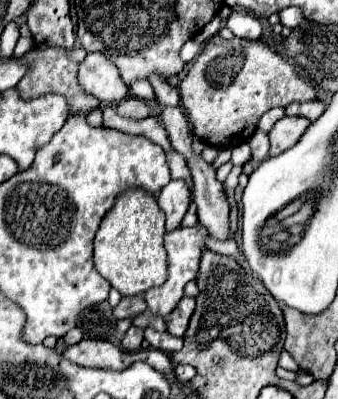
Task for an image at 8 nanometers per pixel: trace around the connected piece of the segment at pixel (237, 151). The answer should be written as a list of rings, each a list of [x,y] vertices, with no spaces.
[[[241,143],[237,147],[233,147],[233,157],[231,157],[231,163],[233,165],[243,165],[245,159],[249,161],[251,159],[251,149],[247,143]]]

